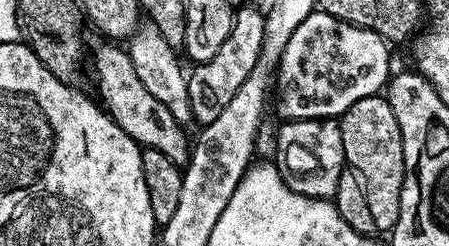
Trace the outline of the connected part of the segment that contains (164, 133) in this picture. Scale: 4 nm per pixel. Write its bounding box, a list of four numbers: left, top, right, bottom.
[97,49,191,167]

